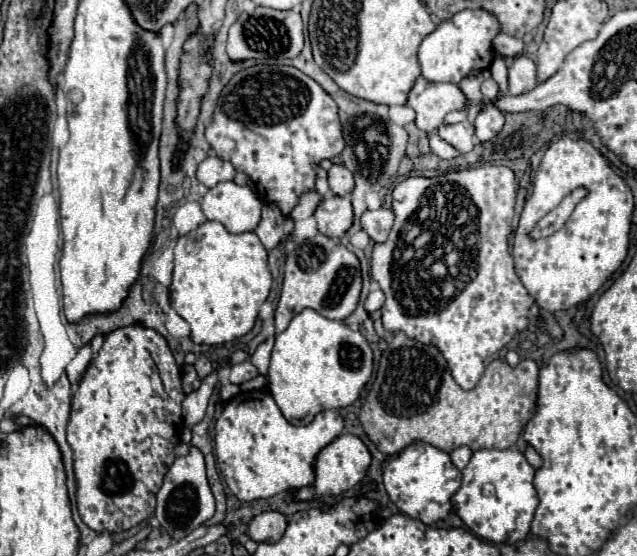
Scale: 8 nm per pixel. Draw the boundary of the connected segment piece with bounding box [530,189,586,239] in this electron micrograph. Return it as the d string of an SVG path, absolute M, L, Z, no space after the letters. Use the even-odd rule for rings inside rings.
M576 189L572 191L554 211L550 211L542 221L538 221L538 229L530 231L530 239L540 239L540 237L548 237L552 233L556 233L560 227L564 227L564 223L568 221L568 217L572 215L574 207L578 205L580 199L586 197L586 189Z

